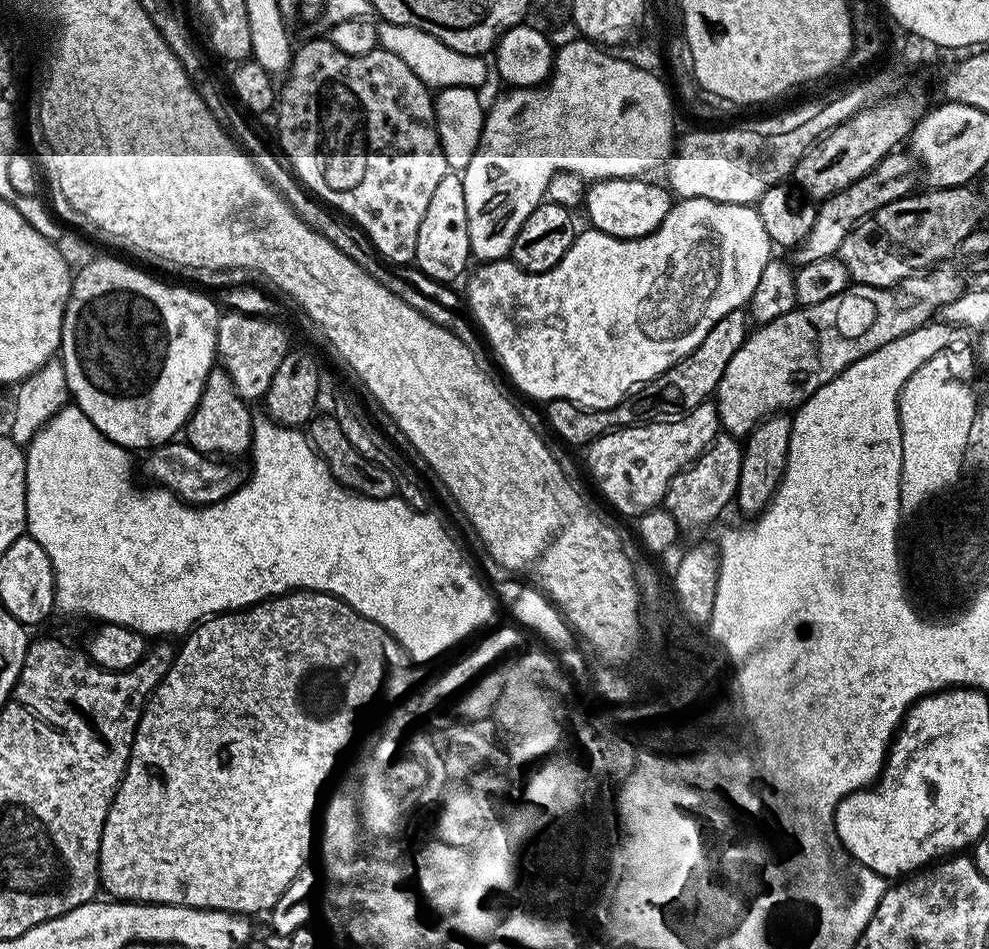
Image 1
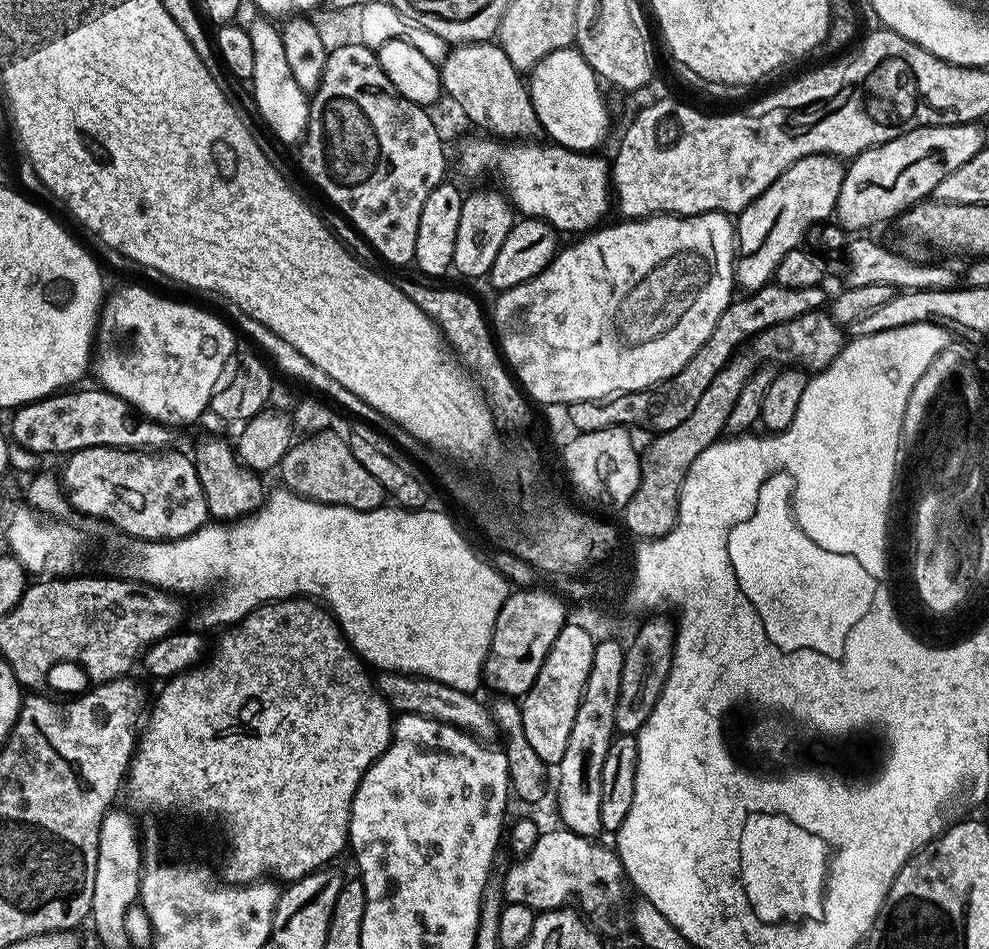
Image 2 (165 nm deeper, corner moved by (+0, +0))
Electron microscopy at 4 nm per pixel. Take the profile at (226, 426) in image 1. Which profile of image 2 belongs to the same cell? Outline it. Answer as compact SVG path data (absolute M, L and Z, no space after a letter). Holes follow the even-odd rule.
M204 440L194 451L194 463L198 482L202 482L202 494L206 494L208 515L216 522L231 522L241 516L250 516L264 502L266 487L259 475L241 464L236 449L224 440Z

